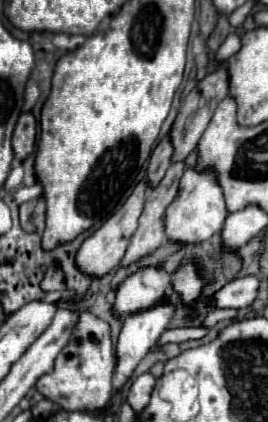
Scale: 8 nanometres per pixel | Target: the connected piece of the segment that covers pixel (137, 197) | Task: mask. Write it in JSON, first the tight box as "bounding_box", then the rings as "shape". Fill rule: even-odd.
{"bounding_box":[75,182,147,278],"shape":[[[139,182],[135,186],[135,190],[131,192],[131,196],[127,198],[127,202],[105,220],[105,224],[101,228],[97,228],[89,238],[83,240],[83,244],[77,250],[75,256],[75,266],[85,274],[85,276],[95,276],[101,278],[105,274],[109,274],[111,270],[115,270],[119,266],[119,260],[123,258],[125,250],[127,250],[127,242],[131,240],[133,232],[137,230],[137,218],[141,216],[143,210],[143,198],[145,198],[145,190],[147,190],[147,182]]]}

